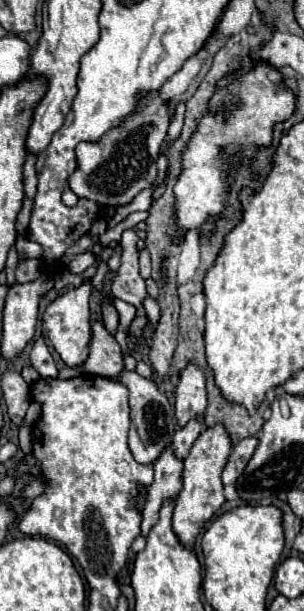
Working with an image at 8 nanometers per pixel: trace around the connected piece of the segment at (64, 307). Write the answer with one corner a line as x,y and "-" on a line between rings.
83,283
75,291
69,291
57,297
43,313
43,335
49,337
55,351
67,365
81,365
85,361
85,353
89,353
89,297
91,297
91,283

